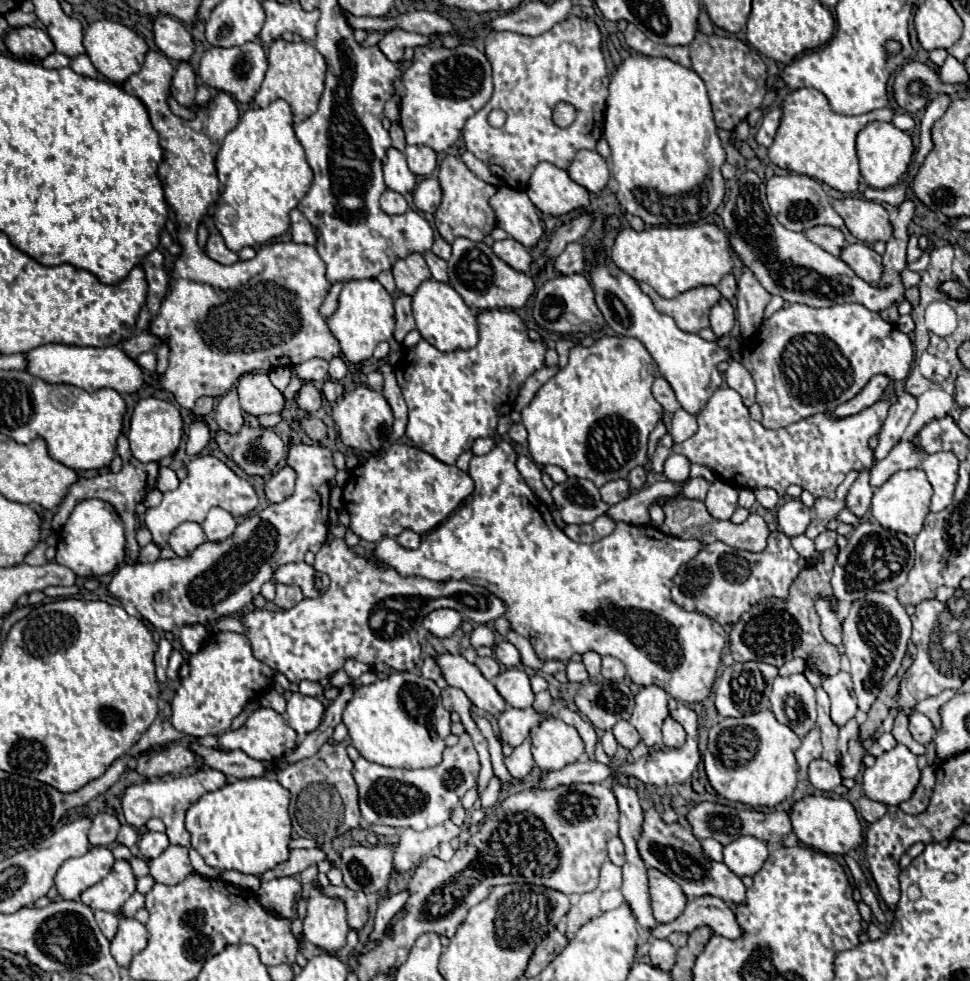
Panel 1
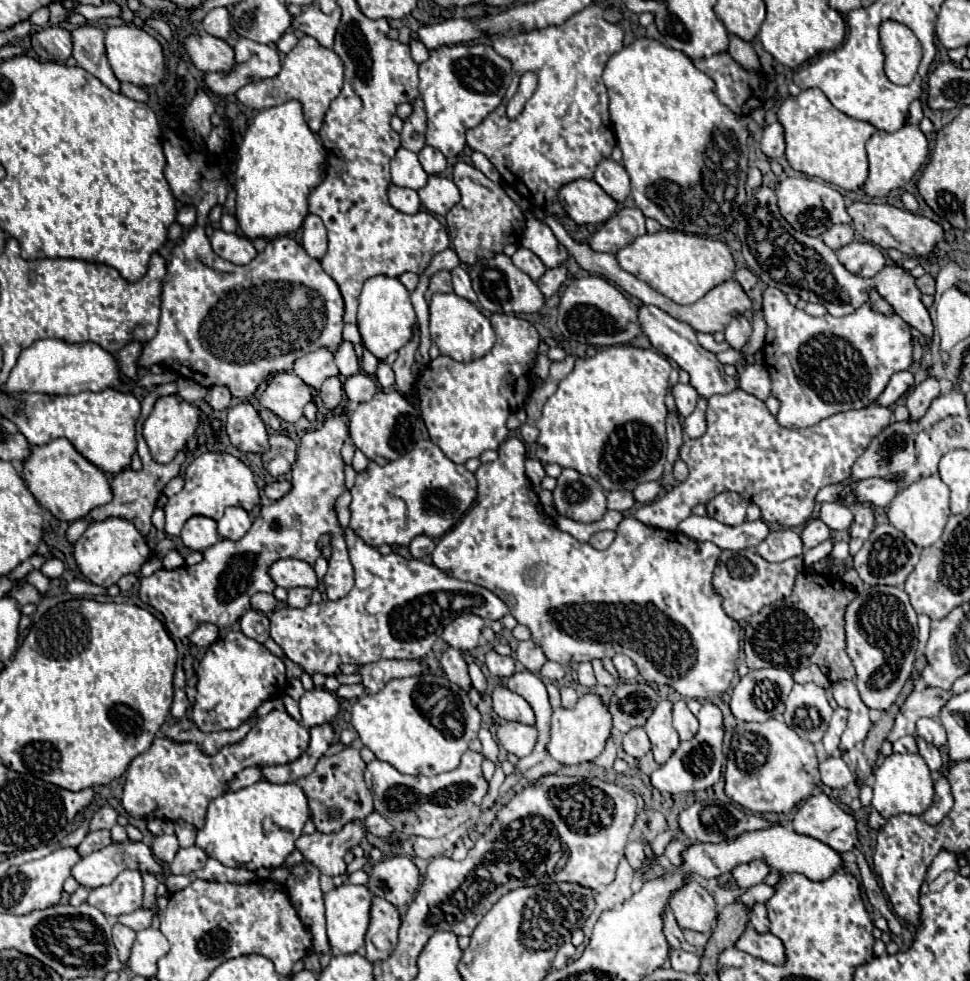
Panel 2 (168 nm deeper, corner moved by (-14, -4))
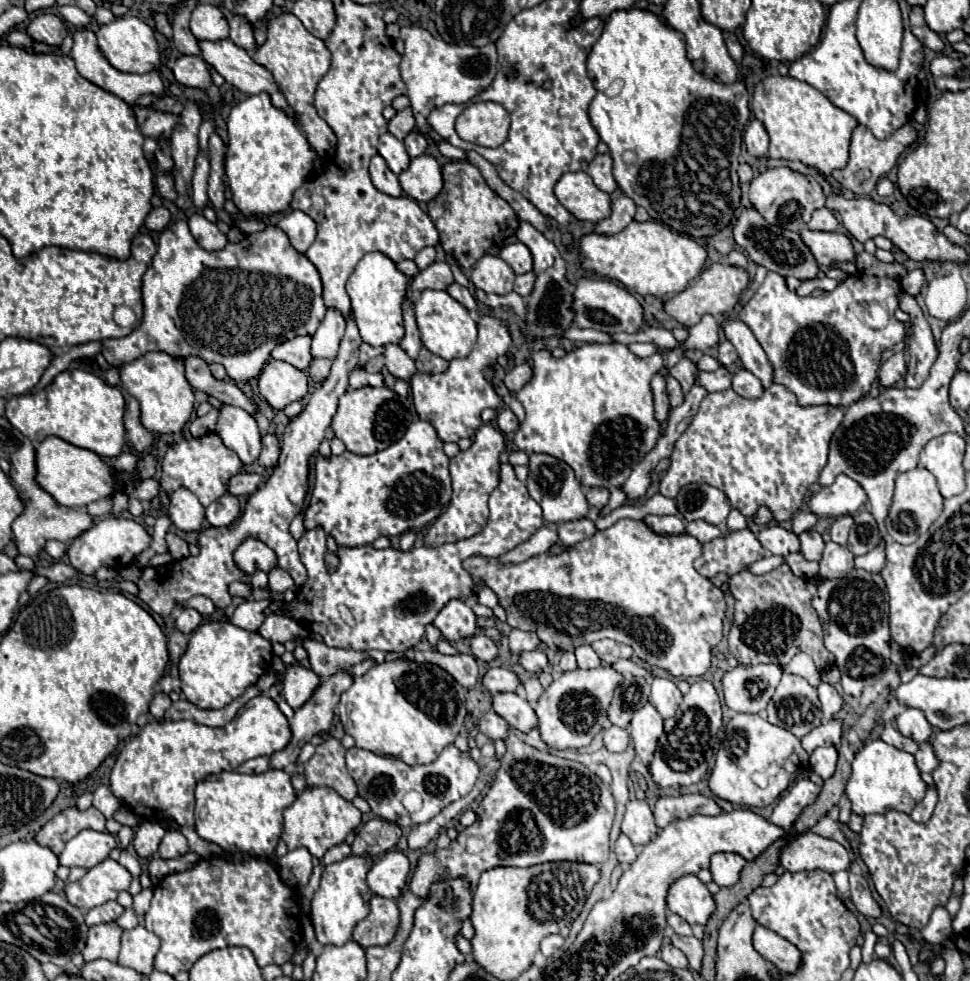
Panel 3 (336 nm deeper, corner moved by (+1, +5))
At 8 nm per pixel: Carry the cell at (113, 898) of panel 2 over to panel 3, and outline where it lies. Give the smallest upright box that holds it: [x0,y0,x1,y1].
[64,859,132,909]

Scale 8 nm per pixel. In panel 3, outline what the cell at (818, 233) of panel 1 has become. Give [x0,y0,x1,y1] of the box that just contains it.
[808,207,838,231]

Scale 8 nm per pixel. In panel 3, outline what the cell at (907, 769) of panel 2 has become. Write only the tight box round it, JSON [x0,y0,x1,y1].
[844,739,928,817]

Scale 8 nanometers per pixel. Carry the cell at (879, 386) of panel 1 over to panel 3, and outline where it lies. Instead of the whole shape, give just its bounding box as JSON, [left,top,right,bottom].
[880,351,906,387]

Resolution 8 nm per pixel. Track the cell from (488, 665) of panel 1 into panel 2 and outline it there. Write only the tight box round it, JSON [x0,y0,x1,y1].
[485,650,513,678]

